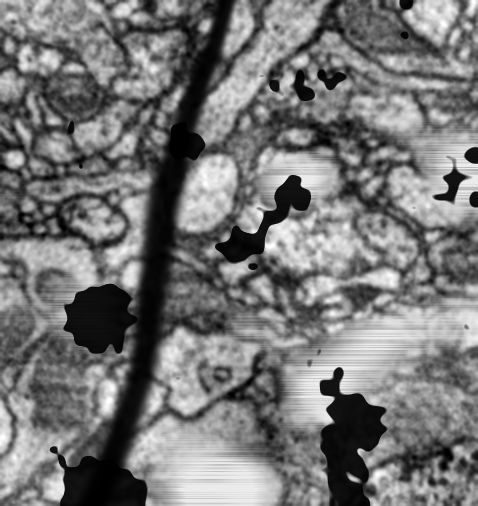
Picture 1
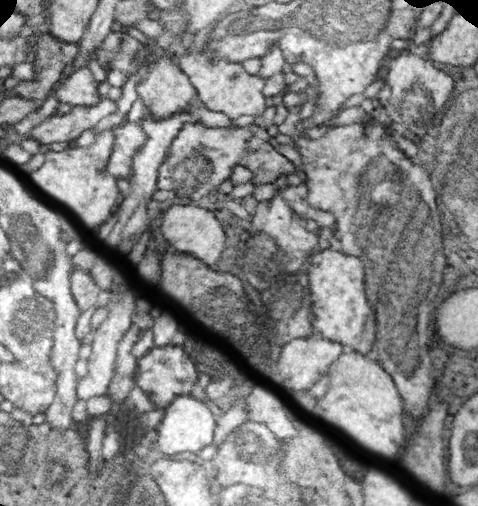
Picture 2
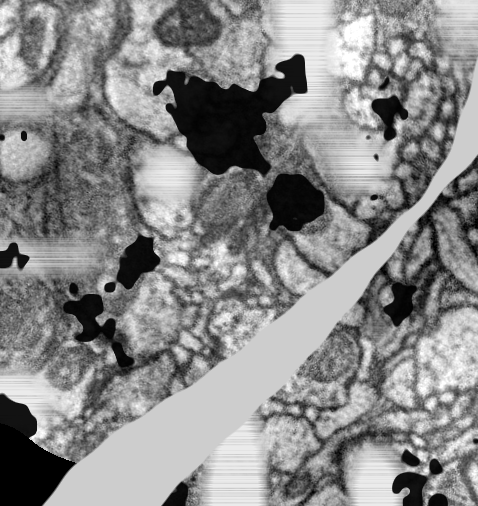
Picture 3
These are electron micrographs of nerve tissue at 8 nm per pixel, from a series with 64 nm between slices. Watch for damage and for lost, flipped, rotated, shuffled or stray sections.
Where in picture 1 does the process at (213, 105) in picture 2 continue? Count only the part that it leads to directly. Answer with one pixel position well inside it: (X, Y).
(435, 204)

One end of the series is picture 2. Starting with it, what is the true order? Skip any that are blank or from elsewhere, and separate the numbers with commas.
2, 3, 1

